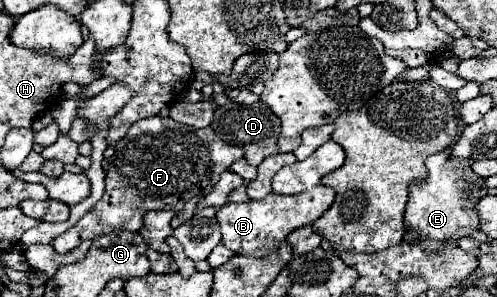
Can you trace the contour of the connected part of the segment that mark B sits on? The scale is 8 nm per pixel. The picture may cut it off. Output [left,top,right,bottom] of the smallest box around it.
[217,186,335,258]

